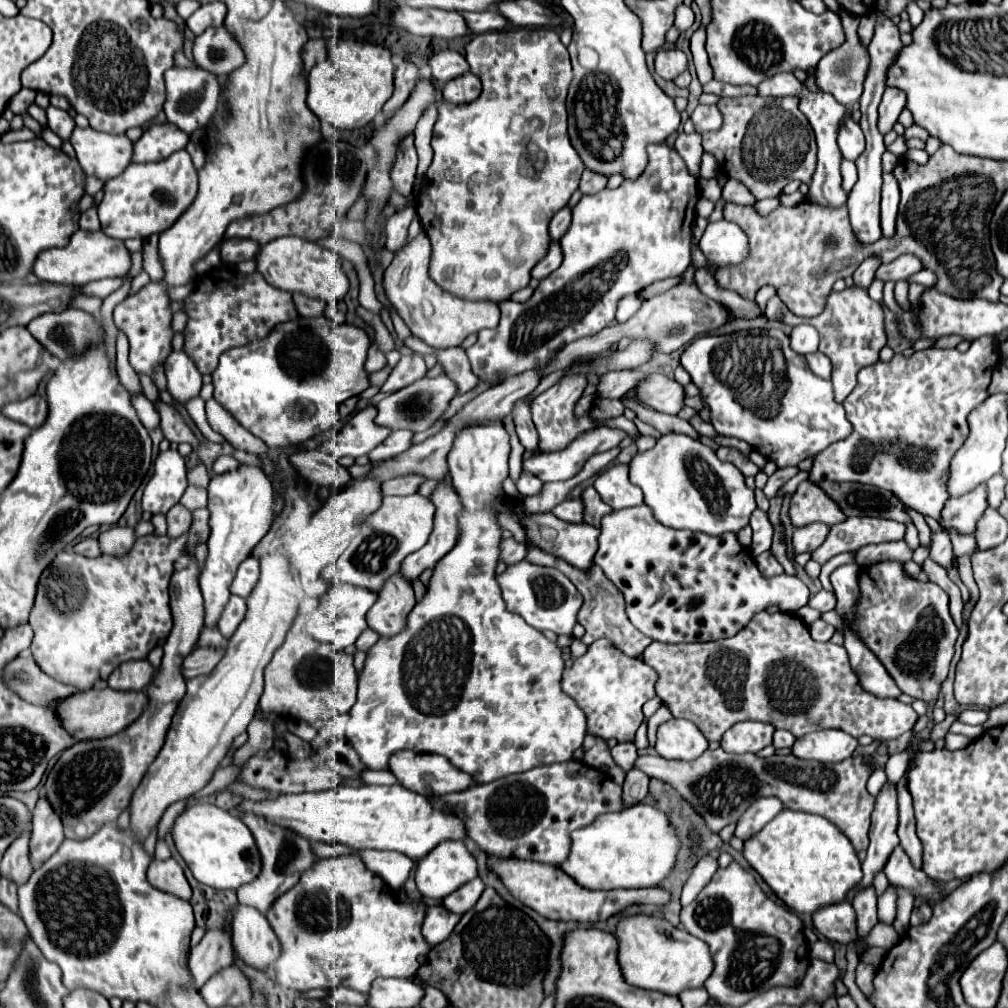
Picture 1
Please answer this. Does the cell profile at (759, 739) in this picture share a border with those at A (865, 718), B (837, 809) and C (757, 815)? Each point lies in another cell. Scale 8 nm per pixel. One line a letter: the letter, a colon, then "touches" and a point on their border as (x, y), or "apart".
A: touches (747, 720)
B: touches (736, 753)
C: apart

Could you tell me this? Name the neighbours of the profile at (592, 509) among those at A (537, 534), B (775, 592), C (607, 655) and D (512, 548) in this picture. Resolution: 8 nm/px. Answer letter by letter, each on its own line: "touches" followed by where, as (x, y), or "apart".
A: touches (590, 524)
B: touches (602, 518)
C: apart
D: apart

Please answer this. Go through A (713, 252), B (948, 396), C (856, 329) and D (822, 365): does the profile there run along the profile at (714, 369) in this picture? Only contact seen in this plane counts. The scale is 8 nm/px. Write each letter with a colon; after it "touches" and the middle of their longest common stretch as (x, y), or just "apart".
A: apart
B: touches (843, 437)
C: touches (833, 393)
D: touches (813, 371)

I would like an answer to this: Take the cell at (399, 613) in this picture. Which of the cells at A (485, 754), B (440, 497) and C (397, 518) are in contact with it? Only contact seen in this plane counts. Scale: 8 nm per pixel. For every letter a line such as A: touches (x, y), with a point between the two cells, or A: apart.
A: touches (403, 627)
B: touches (405, 575)
C: touches (387, 579)

